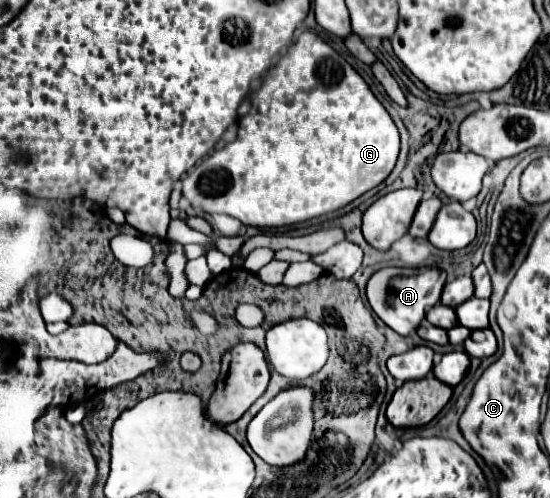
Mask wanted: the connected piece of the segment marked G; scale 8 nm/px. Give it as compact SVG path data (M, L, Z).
M304 31L294 45L288 49L288 53L278 61L276 67L272 67L262 83L262 87L252 93L252 101L250 101L252 109L238 121L238 133L236 139L226 143L222 149L214 151L202 165L198 165L194 171L188 173L188 177L182 181L182 195L190 201L192 207L202 209L204 213L224 213L224 215L232 215L236 219L240 219L244 225L254 225L254 227L282 227L282 225L294 225L294 223L302 223L326 213L332 213L344 205L348 205L350 201L354 201L356 197L360 197L362 193L374 189L376 185L380 185L394 169L396 161L398 161L398 153L400 153L400 133L398 127L394 125L392 117L388 115L388 111L384 109L384 105L374 97L374 93L370 91L370 87L366 85L366 81L354 71L354 67L344 61L328 43L324 43L318 35Z

